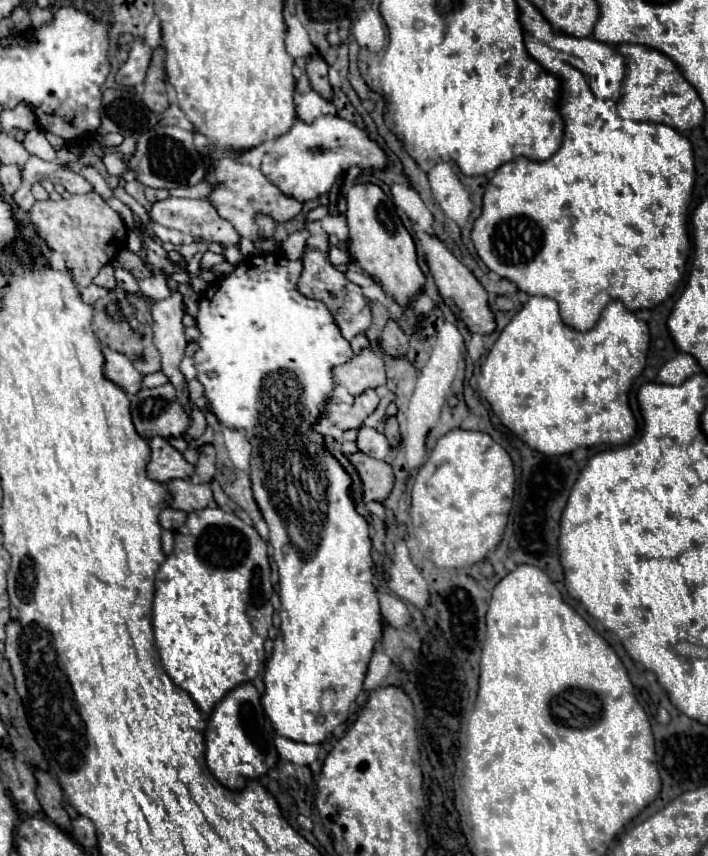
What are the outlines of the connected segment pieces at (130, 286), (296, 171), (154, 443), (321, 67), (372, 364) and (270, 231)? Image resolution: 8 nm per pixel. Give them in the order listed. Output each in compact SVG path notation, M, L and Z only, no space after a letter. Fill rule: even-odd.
M115 268L115 280L117 280L117 286L123 288L125 292L131 292L131 294L137 294L137 292L139 292L137 280L135 280L133 274L127 272L125 268Z
M319 116L313 124L295 120L293 128L275 140L273 148L265 154L261 172L283 194L299 202L307 202L327 194L337 176L349 166L379 170L387 166L387 156L373 140L369 140L367 132L357 128L353 122L339 116Z
M155 436L149 440L151 460L147 464L147 476L155 482L167 482L173 478L189 478L193 466L185 462L183 454L175 450L165 438Z
M311 54L307 60L307 76L315 92L319 92L325 100L331 98L331 84L327 78L327 64L321 56Z
M363 348L349 362L333 368L333 380L337 386L345 386L349 394L361 394L367 388L385 384L383 360L369 348Z
M258 214L256 216L256 222L258 224L259 234L262 240L273 236L276 228L276 222L271 217L264 214Z

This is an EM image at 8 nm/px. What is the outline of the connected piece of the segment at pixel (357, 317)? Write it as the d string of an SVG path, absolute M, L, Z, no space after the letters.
M307 222L307 230L309 230L309 238L303 250L303 274L299 278L299 292L307 298L315 298L319 302L323 302L327 306L327 310L333 316L333 322L337 324L337 328L341 330L343 338L351 340L353 336L365 332L371 324L371 310L369 310L369 300L363 296L361 288L351 284L343 272L339 272L327 258L327 250L329 250L329 242L327 242L327 234L323 232L319 222Z

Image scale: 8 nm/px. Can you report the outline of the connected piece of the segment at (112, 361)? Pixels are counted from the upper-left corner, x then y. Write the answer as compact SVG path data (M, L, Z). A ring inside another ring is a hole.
M103 346L103 358L105 358L103 372L105 372L107 380L117 384L127 394L135 394L141 388L143 376L133 368L133 364L129 362L127 356Z

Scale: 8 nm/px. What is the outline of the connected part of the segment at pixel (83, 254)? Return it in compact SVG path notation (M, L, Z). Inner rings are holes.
M57 192L49 195L53 200L35 202L31 208L31 224L41 240L55 250L61 252L71 272L75 284L89 286L91 280L97 276L101 266L109 264L123 248L127 238L127 228L123 220L111 210L105 200L97 192L89 194L73 194L71 198L62 198ZM55 200L57 202L55 202Z

